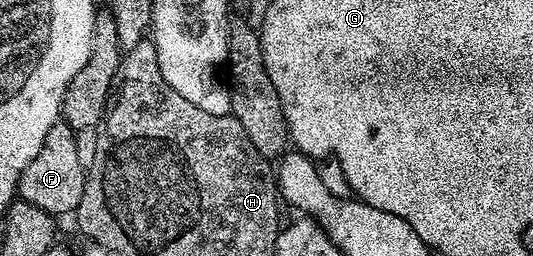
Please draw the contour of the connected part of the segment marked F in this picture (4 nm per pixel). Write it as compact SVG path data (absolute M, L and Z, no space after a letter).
M61 119L50 128L36 159L32 159L20 175L17 196L21 200L53 215L73 214L77 210L88 176L87 166L80 163L76 152L77 138L75 129Z

